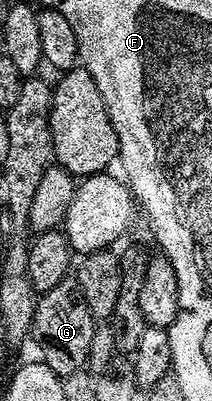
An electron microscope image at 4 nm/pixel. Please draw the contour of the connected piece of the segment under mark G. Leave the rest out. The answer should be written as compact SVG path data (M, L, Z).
M69 278L58 282L54 290L43 293L37 299L30 336L36 339L37 346L44 351L43 363L48 364L57 376L65 378L87 365L90 342L97 325L90 314L90 306L86 306L84 291L75 279Z

